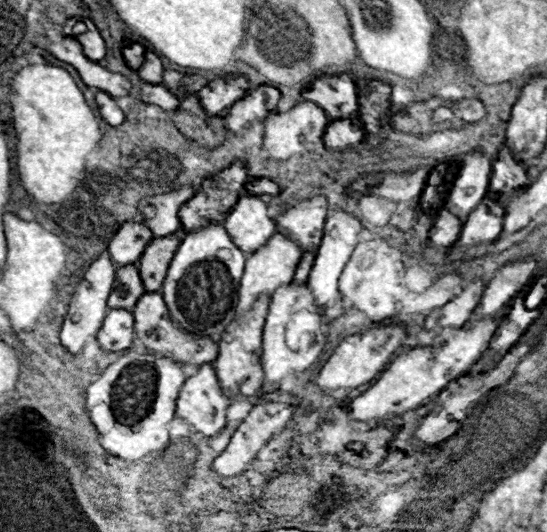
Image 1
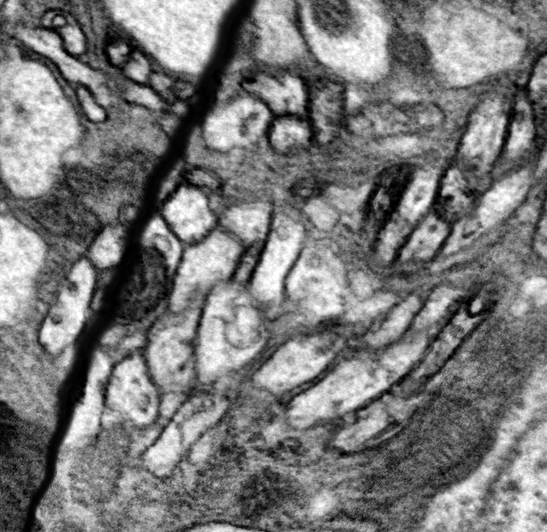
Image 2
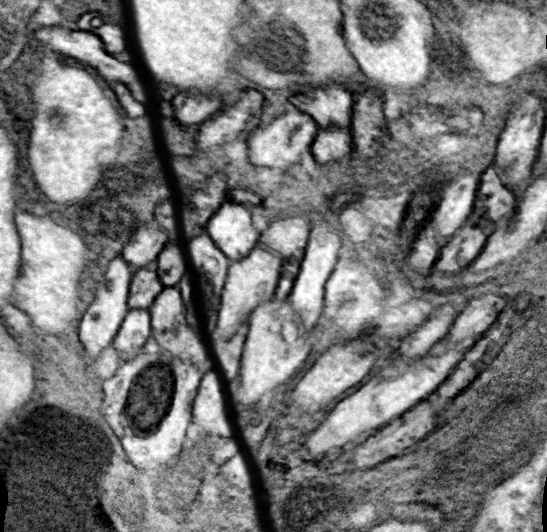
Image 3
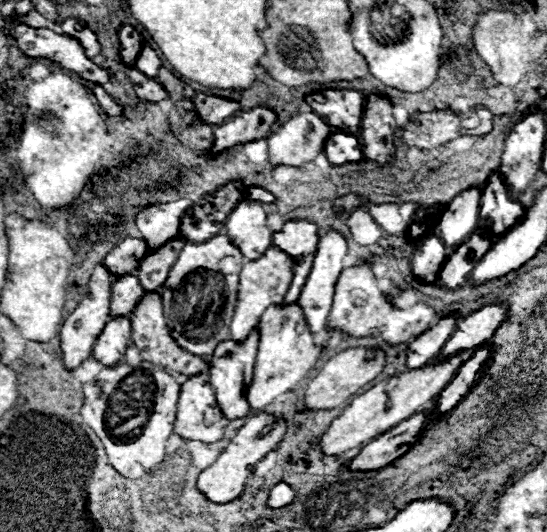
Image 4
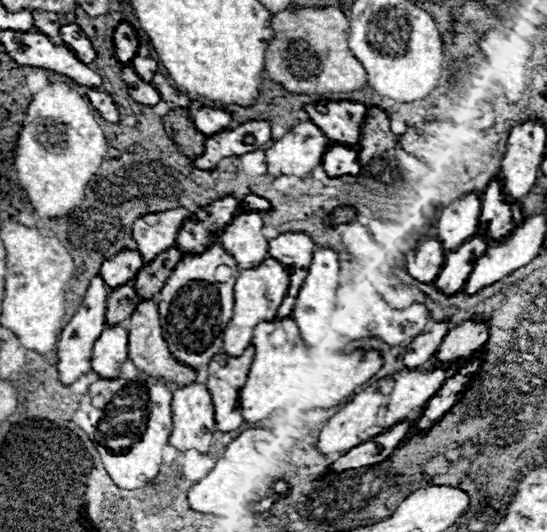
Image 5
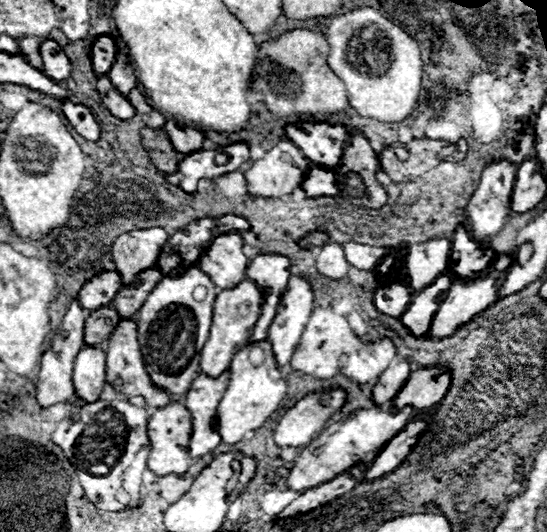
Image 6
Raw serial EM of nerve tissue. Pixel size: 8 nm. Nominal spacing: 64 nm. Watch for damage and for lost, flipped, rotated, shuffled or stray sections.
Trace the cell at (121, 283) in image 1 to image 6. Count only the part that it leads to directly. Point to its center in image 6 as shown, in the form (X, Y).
(101, 324)

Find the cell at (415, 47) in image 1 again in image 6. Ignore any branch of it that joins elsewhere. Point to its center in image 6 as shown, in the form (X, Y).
(382, 66)

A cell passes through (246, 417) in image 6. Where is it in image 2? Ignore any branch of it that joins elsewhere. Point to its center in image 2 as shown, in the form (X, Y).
(214, 354)

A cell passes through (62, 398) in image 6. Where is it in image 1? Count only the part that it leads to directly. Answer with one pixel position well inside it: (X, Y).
(88, 309)

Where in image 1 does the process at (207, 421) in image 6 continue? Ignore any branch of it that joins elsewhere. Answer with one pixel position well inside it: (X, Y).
(240, 365)

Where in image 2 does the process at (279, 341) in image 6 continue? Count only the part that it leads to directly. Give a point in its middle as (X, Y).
(285, 242)

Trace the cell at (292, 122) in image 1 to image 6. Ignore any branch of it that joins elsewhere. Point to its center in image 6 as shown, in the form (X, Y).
(272, 177)

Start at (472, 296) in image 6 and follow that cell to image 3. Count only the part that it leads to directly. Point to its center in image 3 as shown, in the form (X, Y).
(505, 243)

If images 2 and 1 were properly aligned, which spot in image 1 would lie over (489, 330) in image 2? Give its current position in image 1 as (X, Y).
(546, 324)

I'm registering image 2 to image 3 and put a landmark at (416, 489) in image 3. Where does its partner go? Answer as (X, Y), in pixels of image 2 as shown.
(366, 487)

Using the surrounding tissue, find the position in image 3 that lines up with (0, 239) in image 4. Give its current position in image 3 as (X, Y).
(12, 236)

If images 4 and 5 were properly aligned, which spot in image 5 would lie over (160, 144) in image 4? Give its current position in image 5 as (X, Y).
(157, 151)

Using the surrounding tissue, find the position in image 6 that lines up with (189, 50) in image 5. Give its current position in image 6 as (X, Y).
(166, 67)

